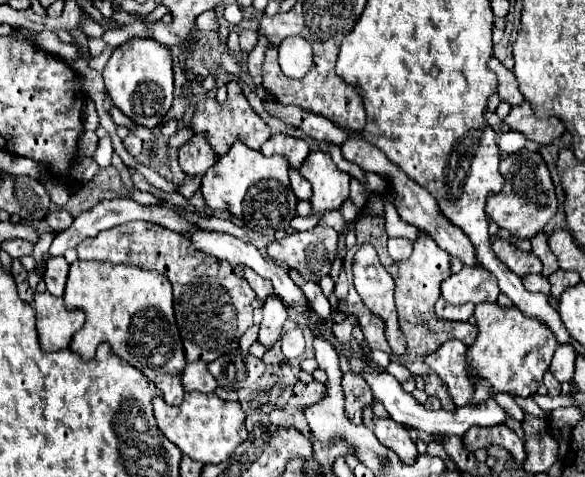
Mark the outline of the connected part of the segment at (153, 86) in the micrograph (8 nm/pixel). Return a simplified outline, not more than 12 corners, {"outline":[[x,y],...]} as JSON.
{"outline":[[151,37],[115,49],[107,93],[157,127],[173,103],[171,51]]}

